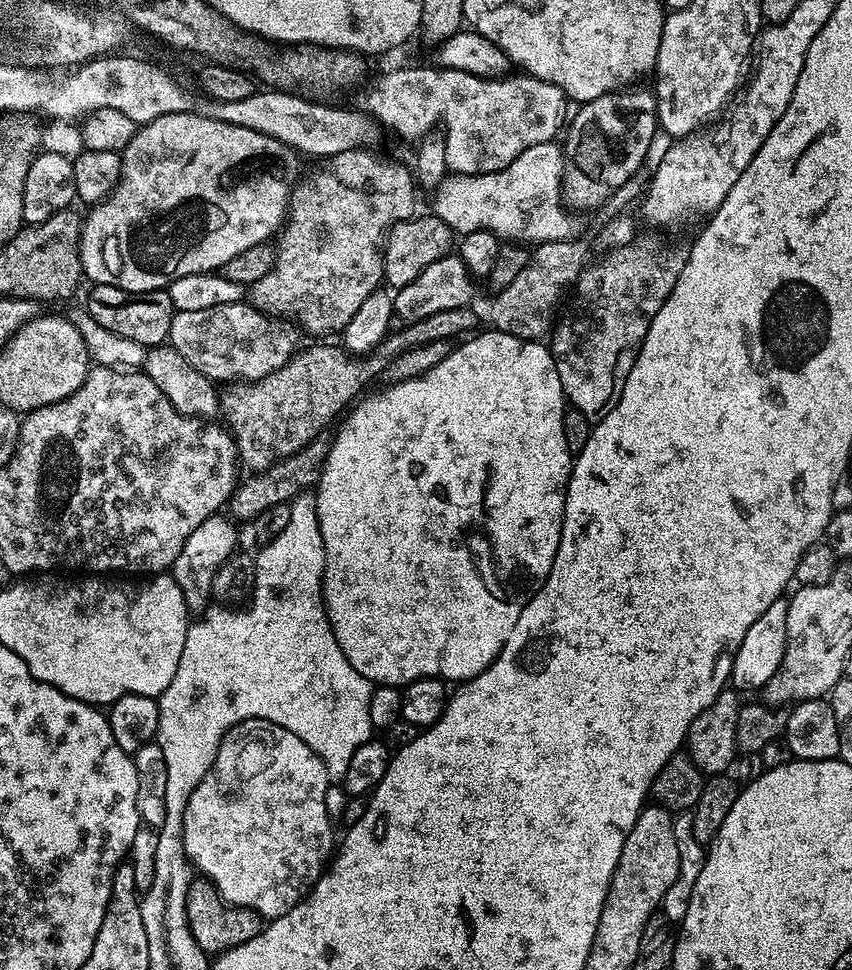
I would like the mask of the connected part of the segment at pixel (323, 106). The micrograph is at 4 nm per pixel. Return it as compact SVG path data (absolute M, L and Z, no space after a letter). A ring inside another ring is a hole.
M258 90L250 98L242 98L242 102L208 102L205 105L202 108L203 115L242 126L246 130L258 130L258 134L266 134L282 142L293 153L305 152L308 156L331 158L365 147L364 127L367 126L369 117L363 111L360 113L351 112L348 108L332 108L336 106L328 102L305 100L303 96L275 90Z

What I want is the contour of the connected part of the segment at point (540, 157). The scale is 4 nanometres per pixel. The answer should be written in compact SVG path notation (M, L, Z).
M549 142L530 146L530 150L522 150L510 166L497 172L487 172L477 176L445 175L439 185L434 188L436 197L432 200L431 211L446 226L457 233L492 232L504 242L547 242L559 240L565 235L562 197L560 194L560 175L564 170L564 157L559 143Z

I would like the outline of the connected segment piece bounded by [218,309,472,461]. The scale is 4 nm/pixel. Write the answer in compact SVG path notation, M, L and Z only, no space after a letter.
M454 309L430 314L430 318L422 318L413 324L405 323L400 326L404 328L397 332L389 331L380 345L367 354L349 354L343 347L335 348L328 344L332 342L316 342L313 348L304 348L301 352L299 349L281 368L262 378L225 383L219 393L218 412L220 416L224 415L223 423L234 437L239 459L251 458L252 444L269 452L272 458L292 456L308 447L308 443L317 439L323 433L320 431L336 415L339 417L369 387L367 384L371 380L381 379L384 369L391 360L398 358L398 354L426 342L459 337L464 334L464 320L472 320L468 311L457 312Z

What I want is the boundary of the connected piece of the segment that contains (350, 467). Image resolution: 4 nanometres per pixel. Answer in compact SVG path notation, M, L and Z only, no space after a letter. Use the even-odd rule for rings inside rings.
M481 331L479 334L473 335L471 338L468 338L473 338L473 340L468 340L465 344L457 343L449 356L442 358L442 362L438 362L438 366L426 370L421 376L415 376L413 380L398 380L389 383L387 386L384 386L388 388L382 389L381 392L369 391L343 417L343 420L345 419L344 425L337 430L336 437L331 437L328 456L324 459L324 469L320 475L320 483L315 485L314 488L318 526L320 527L322 542L324 543L324 586L322 591L324 594L324 606L328 613L328 621L332 623L334 638L338 642L338 646L342 646L342 654L346 654L350 666L354 666L354 670L358 670L358 674L362 674L376 686L407 686L413 684L416 680L426 680L429 678L439 678L445 682L453 682L452 680L463 682L465 680L473 680L478 674L482 674L499 658L506 638L510 638L510 630L514 630L514 622L518 622L518 614L522 614L522 610L530 602L530 598L534 598L534 594L540 591L540 587L544 585L550 570L554 566L554 554L558 554L558 542L562 538L562 522L564 521L566 494L568 493L568 479L572 473L574 456L566 446L566 434L562 434L562 418L566 411L566 401L564 391L562 390L562 382L558 378L556 363L547 343L534 340L519 340L518 337L511 336L505 332L487 331Z

